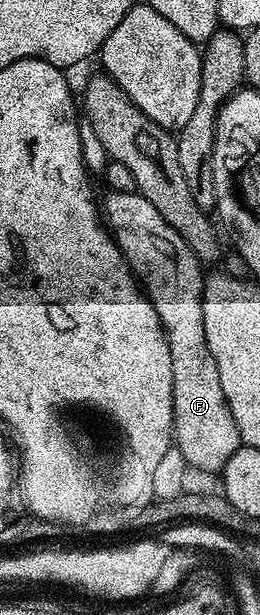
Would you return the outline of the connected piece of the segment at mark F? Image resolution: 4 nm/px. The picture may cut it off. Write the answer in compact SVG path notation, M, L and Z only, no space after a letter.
M110 190L107 195L102 206L106 208L104 214L113 237L132 270L142 279L167 334L174 378L175 447L184 456L189 469L223 473L232 455L241 448L242 441L225 391L222 390L218 364L206 340L203 302L206 276L202 274L203 265L189 244L145 196L134 190Z

